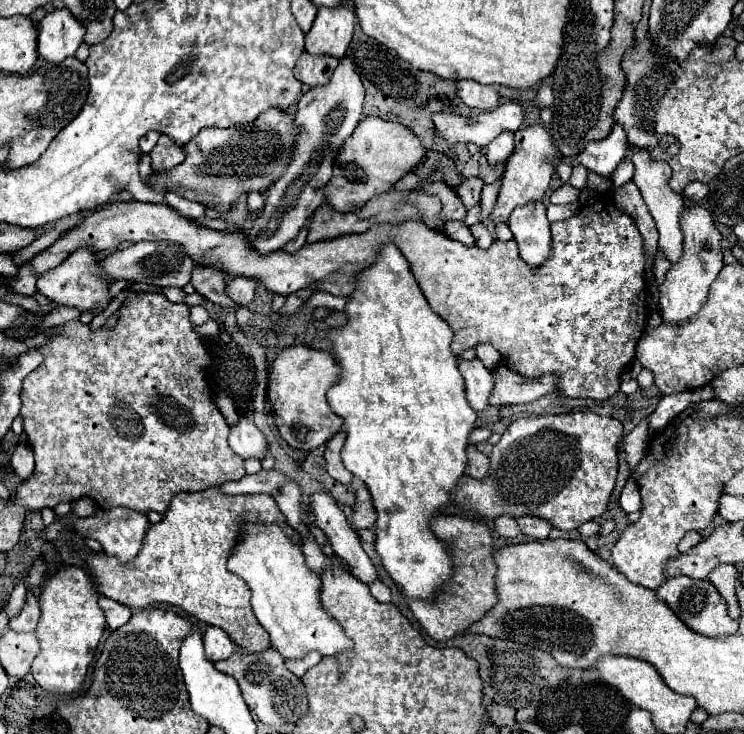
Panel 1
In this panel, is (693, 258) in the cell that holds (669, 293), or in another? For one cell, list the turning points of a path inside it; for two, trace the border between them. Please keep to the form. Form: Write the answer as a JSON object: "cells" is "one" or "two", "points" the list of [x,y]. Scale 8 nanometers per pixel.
{"cells":"one","points":[[679,276]]}

